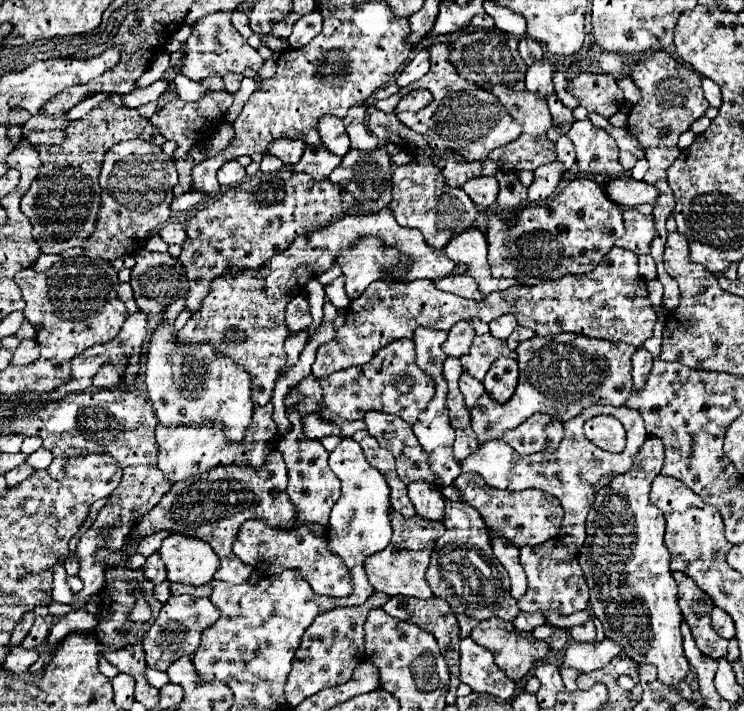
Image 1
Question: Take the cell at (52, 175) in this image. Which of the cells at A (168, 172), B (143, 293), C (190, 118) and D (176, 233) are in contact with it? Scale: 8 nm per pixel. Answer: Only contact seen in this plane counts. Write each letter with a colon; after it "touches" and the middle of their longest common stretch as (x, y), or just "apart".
A: touches (100, 173)
B: apart
C: touches (156, 129)
D: apart

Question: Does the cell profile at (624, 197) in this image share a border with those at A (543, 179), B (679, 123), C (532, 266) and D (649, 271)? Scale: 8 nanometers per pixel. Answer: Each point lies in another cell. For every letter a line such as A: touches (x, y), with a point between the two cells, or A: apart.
A: apart
B: touches (655, 187)
C: touches (609, 196)
D: apart

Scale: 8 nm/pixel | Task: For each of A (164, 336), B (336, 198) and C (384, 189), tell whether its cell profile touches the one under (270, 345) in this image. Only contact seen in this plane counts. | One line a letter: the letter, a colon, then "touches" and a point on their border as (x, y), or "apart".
A: touches (223, 357)
B: touches (264, 263)
C: touches (366, 215)

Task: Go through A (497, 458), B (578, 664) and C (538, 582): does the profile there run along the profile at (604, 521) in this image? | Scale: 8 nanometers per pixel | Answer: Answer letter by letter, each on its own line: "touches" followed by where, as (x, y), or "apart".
A: touches (602, 487)
B: touches (615, 642)
C: touches (585, 581)

